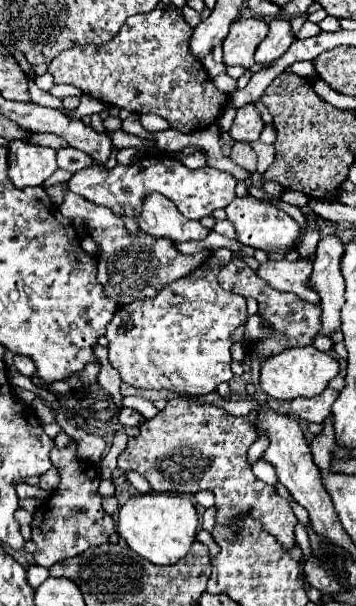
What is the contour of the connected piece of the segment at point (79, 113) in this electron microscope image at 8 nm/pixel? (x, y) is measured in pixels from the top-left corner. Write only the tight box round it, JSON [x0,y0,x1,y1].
[58,94,108,120]

